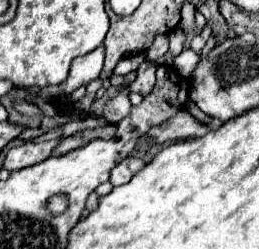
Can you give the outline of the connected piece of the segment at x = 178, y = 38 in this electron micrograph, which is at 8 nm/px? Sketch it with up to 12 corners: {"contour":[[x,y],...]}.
{"contour":[[177,27],[169,34],[169,50],[177,57],[183,50],[185,34]]}

